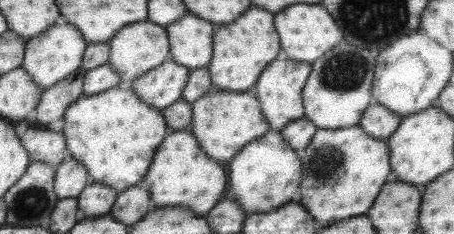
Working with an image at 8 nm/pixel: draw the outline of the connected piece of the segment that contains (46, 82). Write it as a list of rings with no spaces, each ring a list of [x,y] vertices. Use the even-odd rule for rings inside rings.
[[[66,22],[56,23],[38,36],[25,41],[25,53],[20,67],[28,72],[36,84],[46,90],[81,66],[87,45],[82,33],[75,26]]]

